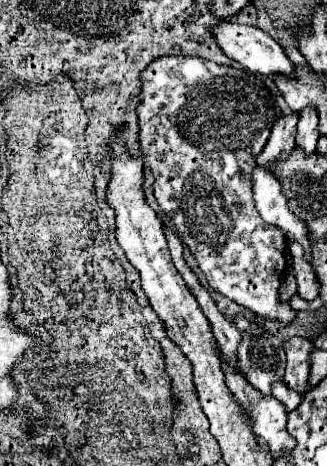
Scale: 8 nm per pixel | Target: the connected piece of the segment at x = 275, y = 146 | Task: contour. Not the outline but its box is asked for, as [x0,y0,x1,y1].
[257,111,299,169]

